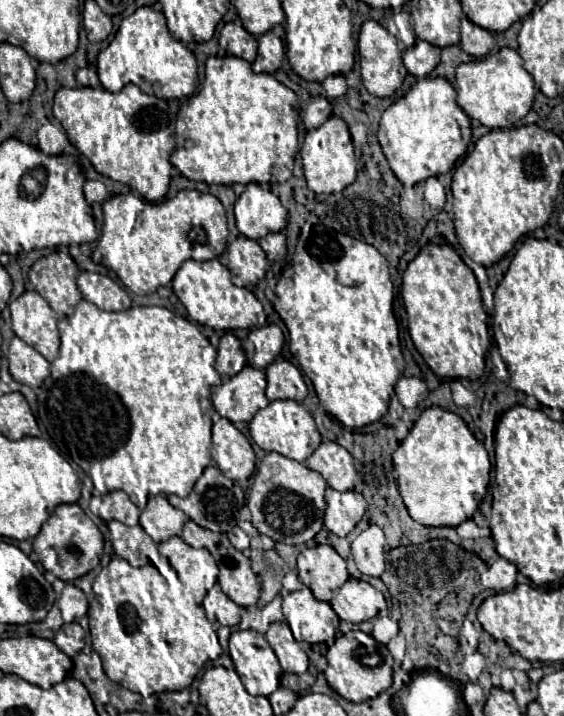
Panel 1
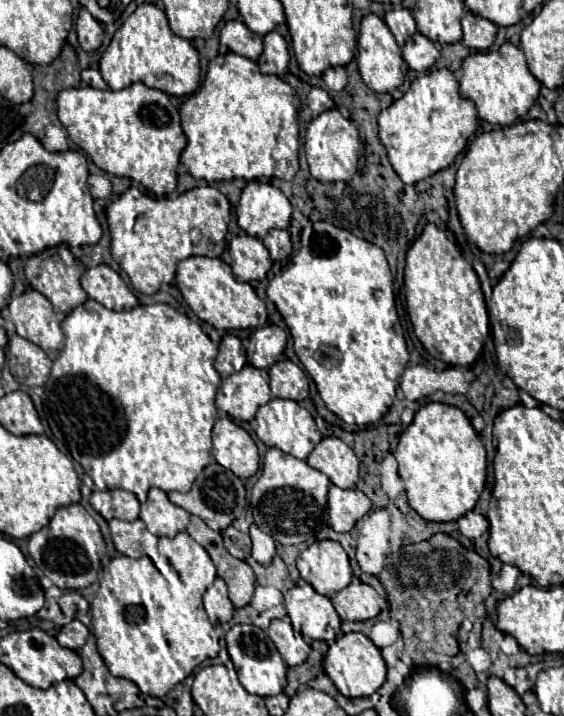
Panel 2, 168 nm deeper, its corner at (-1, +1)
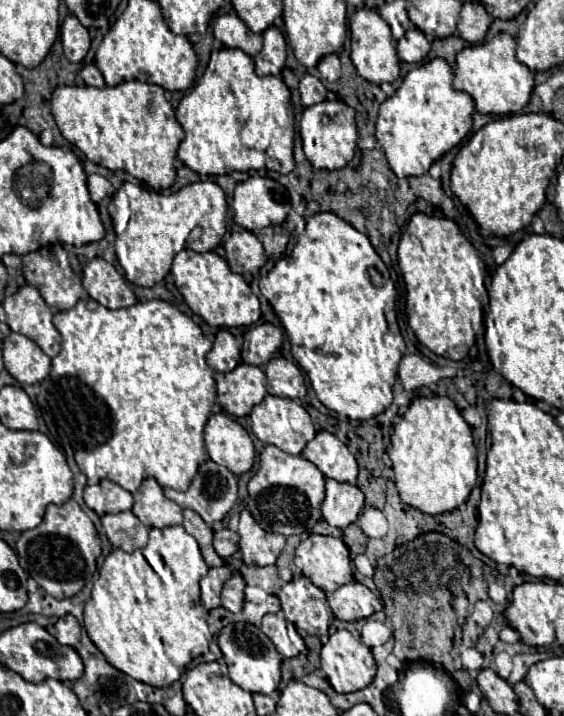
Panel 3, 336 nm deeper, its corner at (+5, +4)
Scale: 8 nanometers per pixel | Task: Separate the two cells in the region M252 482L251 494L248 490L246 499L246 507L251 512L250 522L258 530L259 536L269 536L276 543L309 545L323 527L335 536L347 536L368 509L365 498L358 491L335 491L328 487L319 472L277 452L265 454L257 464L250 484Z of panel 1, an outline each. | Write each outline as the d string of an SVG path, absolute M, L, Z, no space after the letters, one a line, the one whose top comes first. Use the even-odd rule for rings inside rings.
M267 452L257 464L250 480L251 494L248 490L246 507L251 512L251 524L260 535L269 536L274 542L300 545L311 544L316 534L324 527L327 509L325 493L327 481L319 472L310 470L305 463L291 460L277 452Z
M328 487L325 501L327 509L324 516L324 527L335 536L340 537L347 536L361 521L368 509L365 498L354 489L338 492Z

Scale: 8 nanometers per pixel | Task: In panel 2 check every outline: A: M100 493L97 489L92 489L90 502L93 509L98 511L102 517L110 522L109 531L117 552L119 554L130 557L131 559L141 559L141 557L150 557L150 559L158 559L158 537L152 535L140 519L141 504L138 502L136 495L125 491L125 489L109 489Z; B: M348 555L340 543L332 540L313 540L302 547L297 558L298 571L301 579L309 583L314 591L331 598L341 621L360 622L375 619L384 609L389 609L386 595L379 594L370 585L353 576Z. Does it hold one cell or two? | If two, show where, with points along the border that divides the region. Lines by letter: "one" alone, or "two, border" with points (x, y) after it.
A: two, border (139, 518), (123, 520), (114, 517), (110, 521)
B: two, border (353, 576), (349, 583), (332, 598)

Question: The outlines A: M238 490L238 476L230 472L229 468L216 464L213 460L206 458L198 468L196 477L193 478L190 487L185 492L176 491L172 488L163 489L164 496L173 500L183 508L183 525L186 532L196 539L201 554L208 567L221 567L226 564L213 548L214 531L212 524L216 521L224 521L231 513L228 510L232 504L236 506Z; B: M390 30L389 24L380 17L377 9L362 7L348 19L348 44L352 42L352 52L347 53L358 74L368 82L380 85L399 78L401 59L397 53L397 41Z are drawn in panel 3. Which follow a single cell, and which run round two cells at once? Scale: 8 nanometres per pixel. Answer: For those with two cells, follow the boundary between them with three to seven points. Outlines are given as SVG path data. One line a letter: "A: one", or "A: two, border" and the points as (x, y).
A: two, border (183, 509), (185, 507), (193, 509), (211, 527)
B: one

